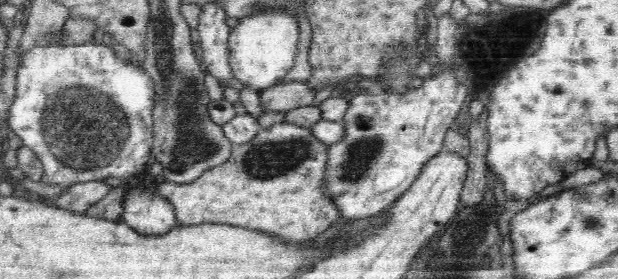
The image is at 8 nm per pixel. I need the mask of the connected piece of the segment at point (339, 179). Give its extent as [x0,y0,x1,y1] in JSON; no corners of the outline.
[328,69,467,218]

